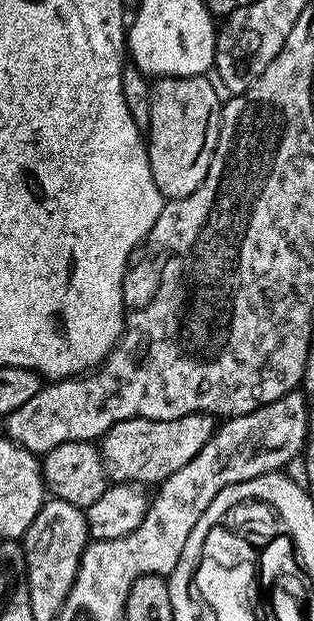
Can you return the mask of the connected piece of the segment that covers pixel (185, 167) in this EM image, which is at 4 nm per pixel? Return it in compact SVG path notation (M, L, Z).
M204 75L172 77L172 83L178 87L178 95L174 99L158 99L158 115L156 111L150 111L146 154L150 160L152 179L163 198L178 201L181 197L192 195L192 191L196 191L208 175L220 135L223 104L216 99Z

